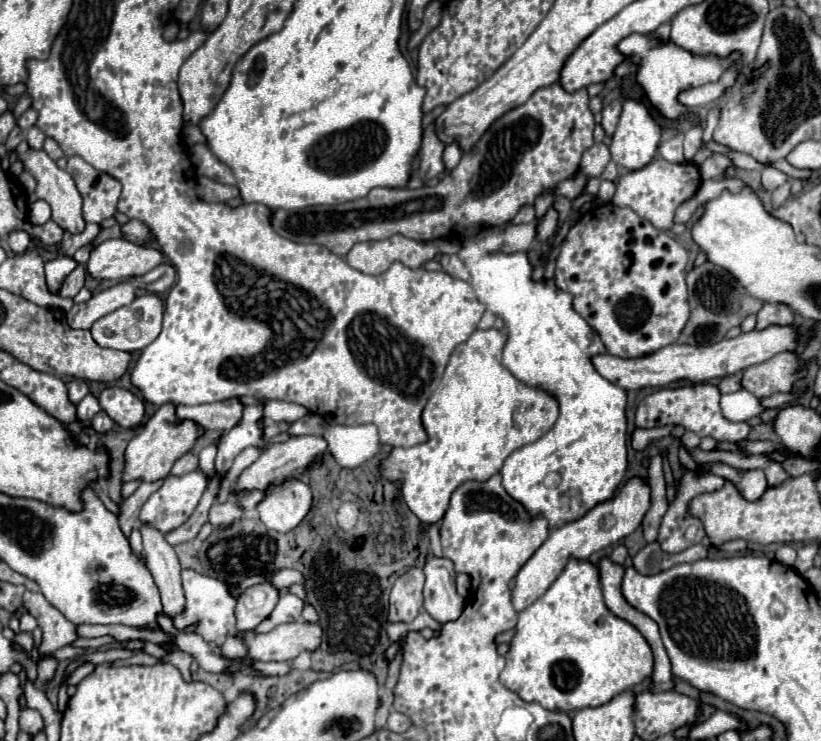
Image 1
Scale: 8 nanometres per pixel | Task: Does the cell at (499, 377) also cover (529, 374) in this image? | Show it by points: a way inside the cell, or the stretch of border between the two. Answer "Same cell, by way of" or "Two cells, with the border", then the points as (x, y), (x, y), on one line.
Two cells, with the border (557, 403), (556, 398), (543, 392), (540, 388), (527, 386), (523, 382), (519, 382), (504, 367), (502, 351), (507, 343), (507, 337)

